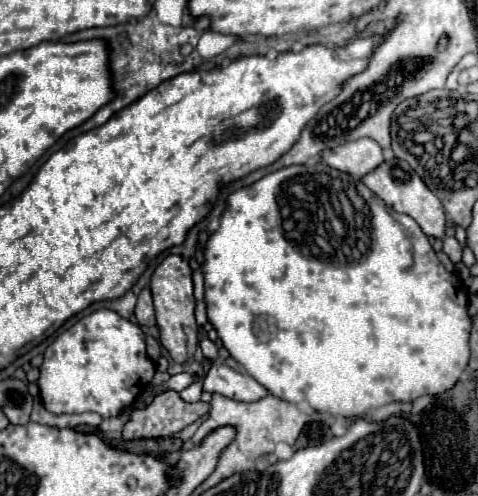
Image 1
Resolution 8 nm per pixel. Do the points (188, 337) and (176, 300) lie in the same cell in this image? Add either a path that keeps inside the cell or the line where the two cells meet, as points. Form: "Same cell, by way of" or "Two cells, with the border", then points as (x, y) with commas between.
Same cell, by way of (187, 320)

